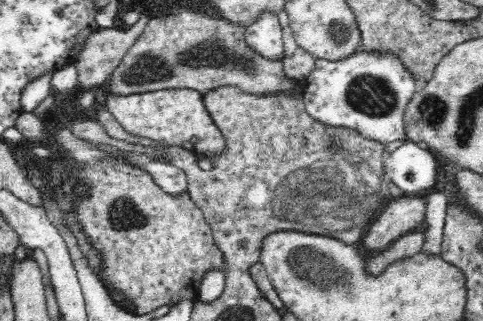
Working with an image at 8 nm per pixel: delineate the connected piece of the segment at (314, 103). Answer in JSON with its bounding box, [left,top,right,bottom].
[300,47,422,143]

